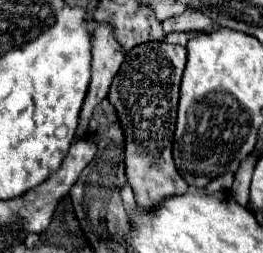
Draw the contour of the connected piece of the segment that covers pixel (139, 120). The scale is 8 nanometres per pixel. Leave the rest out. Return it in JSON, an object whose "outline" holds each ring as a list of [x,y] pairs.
{"outline":[[[149,42],[127,52],[113,84],[109,102],[115,106],[125,130],[125,168],[127,180],[135,192],[141,212],[151,212],[169,196],[187,192],[187,182],[177,174],[173,164],[173,132],[179,104],[179,84],[187,62],[187,50],[181,44]]]}

